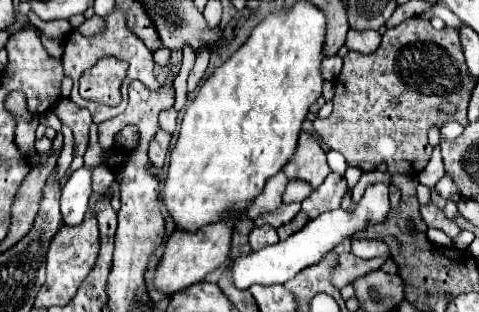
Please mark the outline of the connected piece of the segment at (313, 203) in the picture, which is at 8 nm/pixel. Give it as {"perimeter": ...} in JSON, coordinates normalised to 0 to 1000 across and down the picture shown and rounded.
{"perimeter":[[[689,558],[672,596],[664,596],[635,647],[630,647],[630,679],[643,692],[643,705],[664,699],[672,679],[710,667],[710,647],[722,622],[722,577],[718,564]]]}

